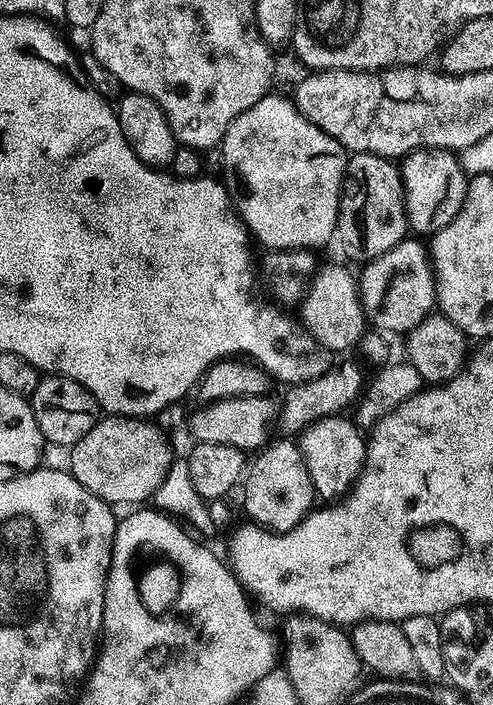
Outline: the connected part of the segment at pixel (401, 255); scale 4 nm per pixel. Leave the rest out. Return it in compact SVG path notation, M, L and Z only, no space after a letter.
M405 238L386 254L382 254L376 260L369 260L367 264L363 265L362 272L364 272L365 280L361 279L358 284L360 306L367 323L371 327L373 324L377 328L375 330L377 333L400 332L400 334L406 334L410 330L414 330L414 326L418 326L418 322L425 320L433 311L436 292L430 269L430 256L425 245L423 248L419 243L423 244L419 239Z

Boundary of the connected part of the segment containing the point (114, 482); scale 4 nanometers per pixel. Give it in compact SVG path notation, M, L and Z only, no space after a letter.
M105 415L97 419L96 425L86 433L77 443L71 445L73 464L72 477L77 480L87 492L97 496L109 506L116 504L132 504L128 506L140 506L143 500L152 500L157 490L162 486L163 480L170 470L174 459L174 452L168 445L168 440L158 429L144 418L131 416Z

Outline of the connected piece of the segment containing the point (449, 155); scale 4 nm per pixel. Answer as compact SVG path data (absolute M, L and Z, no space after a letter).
M421 150L409 153L398 164L398 184L402 189L404 217L408 219L409 229L417 237L431 238L442 226L446 226L458 214L464 201L466 174L457 157L451 151Z

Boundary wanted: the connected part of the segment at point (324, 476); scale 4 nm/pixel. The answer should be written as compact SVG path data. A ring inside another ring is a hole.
M328 414L312 421L298 436L298 447L310 474L313 493L326 502L345 495L363 467L367 443L359 427L340 414Z

